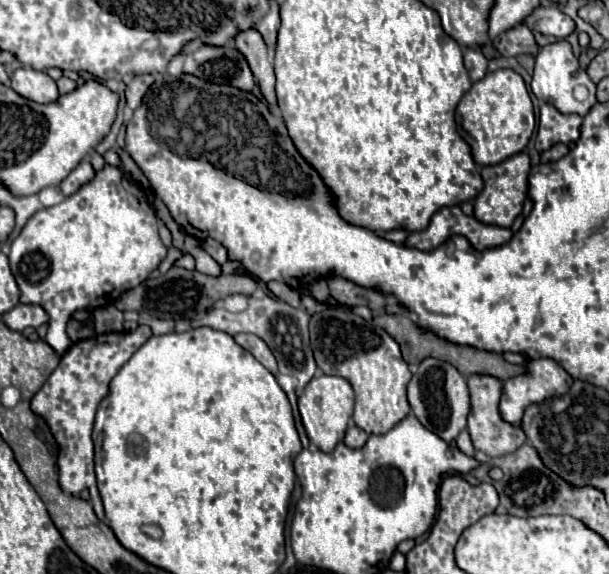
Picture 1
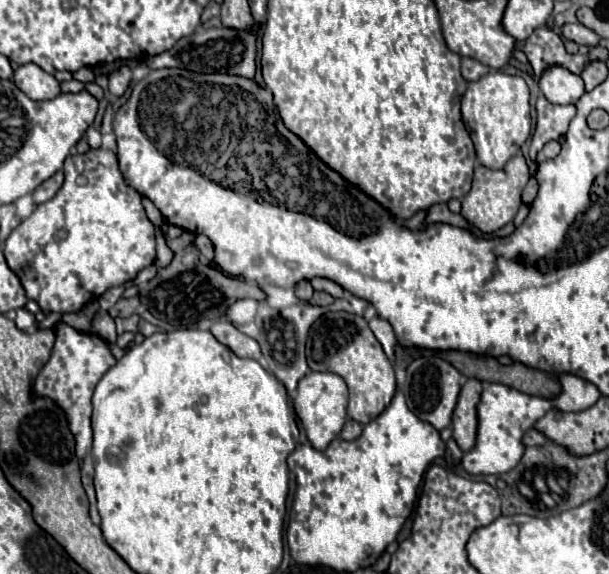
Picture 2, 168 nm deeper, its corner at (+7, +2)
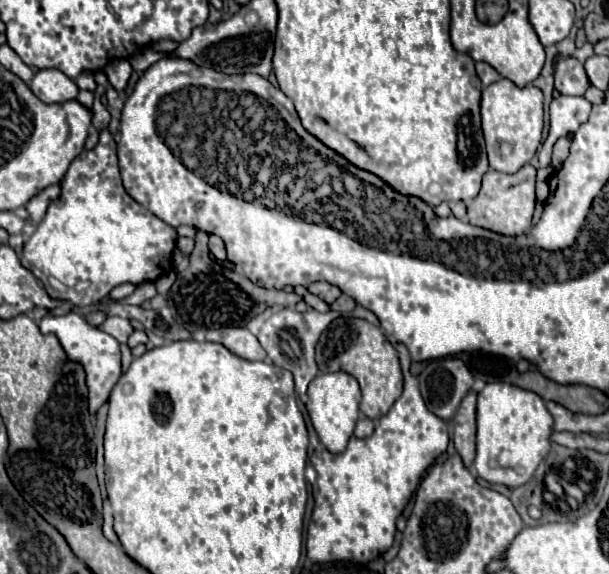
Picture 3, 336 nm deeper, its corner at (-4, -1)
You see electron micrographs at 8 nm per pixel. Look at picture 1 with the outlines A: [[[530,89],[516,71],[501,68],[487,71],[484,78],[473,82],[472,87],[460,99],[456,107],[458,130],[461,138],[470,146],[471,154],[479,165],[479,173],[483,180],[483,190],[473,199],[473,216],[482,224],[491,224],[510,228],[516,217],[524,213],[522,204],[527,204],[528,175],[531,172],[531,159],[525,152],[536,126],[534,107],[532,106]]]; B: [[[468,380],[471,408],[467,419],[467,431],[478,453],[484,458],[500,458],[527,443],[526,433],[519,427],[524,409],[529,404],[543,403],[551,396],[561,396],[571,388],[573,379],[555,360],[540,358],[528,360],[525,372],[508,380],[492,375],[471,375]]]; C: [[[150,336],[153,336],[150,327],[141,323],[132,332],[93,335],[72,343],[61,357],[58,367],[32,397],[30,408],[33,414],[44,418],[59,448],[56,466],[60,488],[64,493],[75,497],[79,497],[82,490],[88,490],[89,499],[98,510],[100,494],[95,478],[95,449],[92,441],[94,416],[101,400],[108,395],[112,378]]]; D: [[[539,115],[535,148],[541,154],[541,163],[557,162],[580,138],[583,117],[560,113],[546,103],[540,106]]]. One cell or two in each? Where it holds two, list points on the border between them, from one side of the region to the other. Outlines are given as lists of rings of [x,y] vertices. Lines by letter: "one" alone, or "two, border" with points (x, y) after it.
A: two, border (524, 151), (522, 150), (514, 155), (510, 155), (497, 163), (479, 167)
B: two, border (504, 381), (498, 406), (499, 413), (509, 422), (518, 426)
C: one
D: two, border (569, 146), (565, 143), (554, 143), (540, 153)

